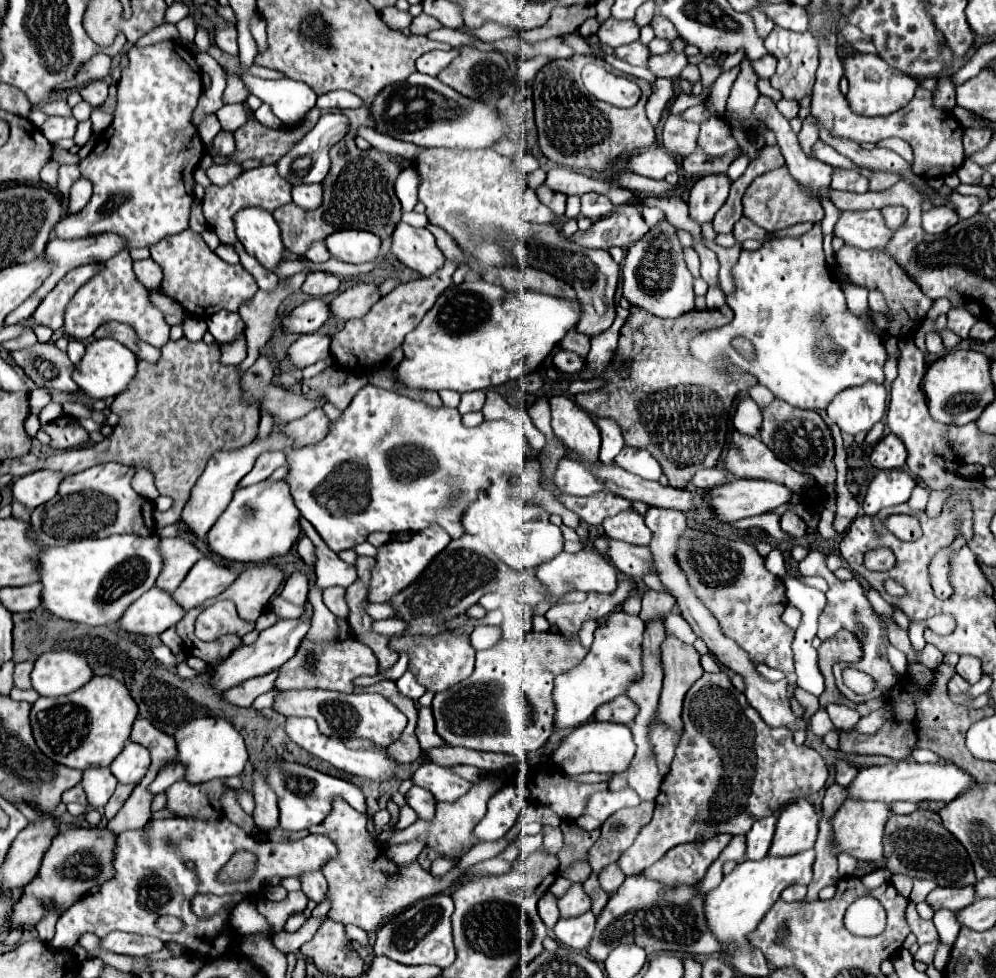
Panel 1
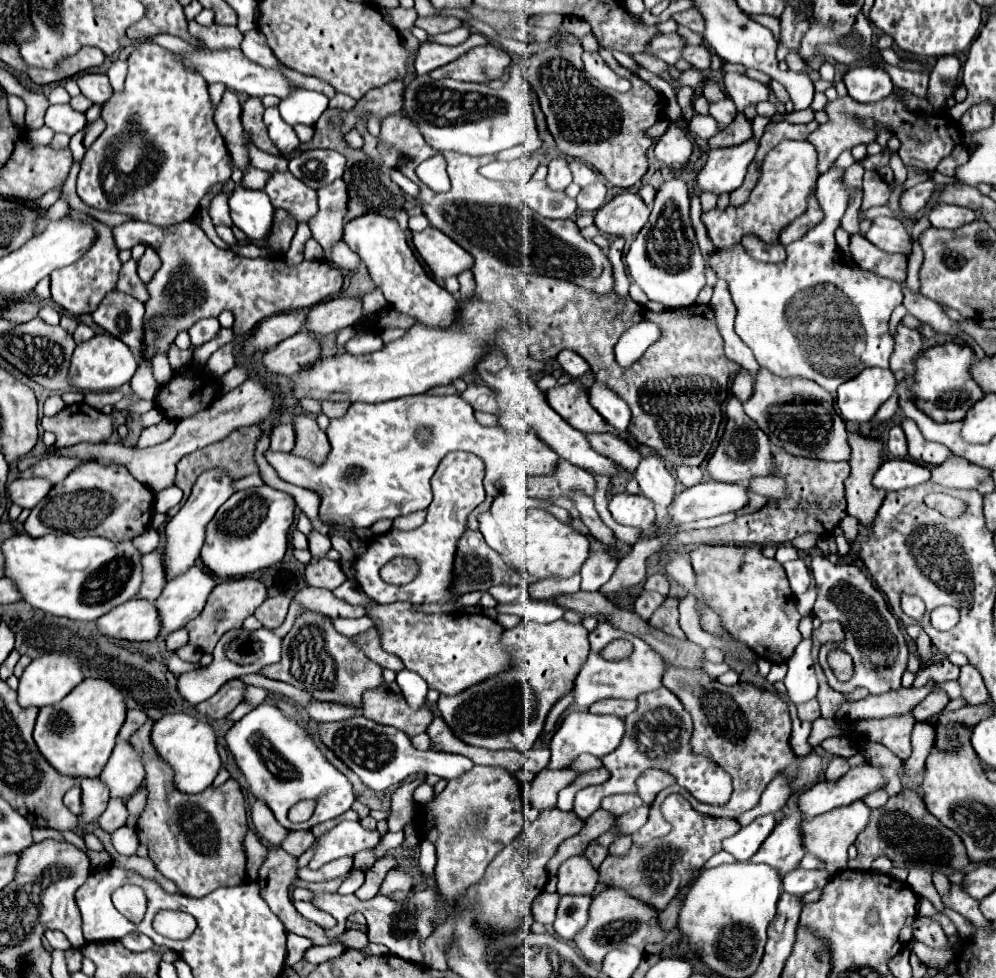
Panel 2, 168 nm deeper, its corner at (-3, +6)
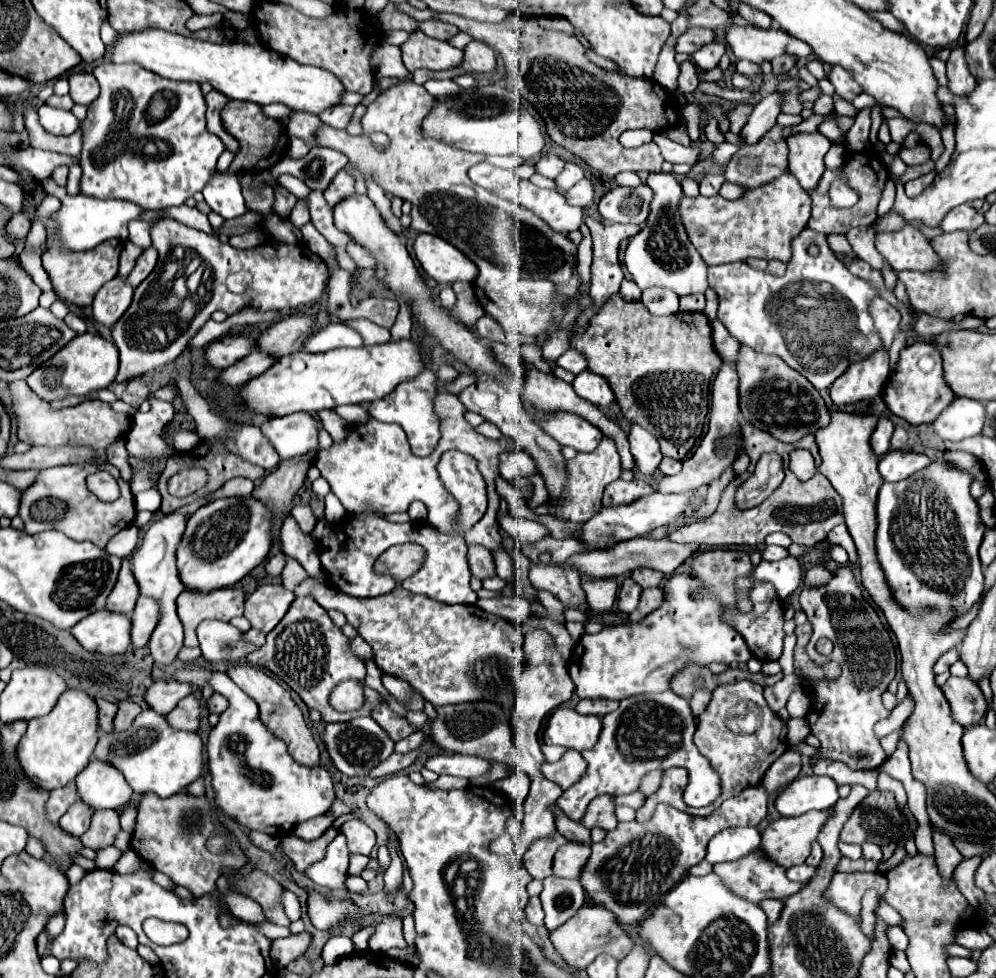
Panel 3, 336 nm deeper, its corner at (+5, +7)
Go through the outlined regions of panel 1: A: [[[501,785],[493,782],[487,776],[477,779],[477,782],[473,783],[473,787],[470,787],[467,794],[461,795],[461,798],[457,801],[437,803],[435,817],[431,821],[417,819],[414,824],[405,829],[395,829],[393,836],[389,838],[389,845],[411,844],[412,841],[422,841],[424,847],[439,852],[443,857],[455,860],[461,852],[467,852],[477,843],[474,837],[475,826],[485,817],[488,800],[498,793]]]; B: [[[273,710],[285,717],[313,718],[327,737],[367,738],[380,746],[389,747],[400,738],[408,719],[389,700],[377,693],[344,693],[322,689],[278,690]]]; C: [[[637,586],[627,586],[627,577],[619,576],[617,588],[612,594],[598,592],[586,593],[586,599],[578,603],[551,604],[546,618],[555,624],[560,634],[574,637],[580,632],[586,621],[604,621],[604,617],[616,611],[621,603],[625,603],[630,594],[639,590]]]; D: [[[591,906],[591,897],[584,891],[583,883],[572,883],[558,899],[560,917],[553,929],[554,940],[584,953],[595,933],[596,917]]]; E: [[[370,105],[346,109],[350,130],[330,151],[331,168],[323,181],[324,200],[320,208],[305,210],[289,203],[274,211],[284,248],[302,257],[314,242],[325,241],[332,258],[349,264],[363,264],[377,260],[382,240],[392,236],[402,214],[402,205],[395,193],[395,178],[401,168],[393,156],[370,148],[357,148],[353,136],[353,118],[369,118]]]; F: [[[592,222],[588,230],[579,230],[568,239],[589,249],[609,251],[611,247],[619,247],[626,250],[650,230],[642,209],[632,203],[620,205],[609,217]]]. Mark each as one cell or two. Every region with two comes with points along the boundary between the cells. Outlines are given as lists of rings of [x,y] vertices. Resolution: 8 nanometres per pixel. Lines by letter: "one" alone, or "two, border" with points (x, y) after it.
A: one
B: one
C: one
D: two, border (590, 910), (578, 916), (560, 917)
E: two, border (323, 240), (330, 233), (341, 229), (364, 229), (372, 232), (381, 241)
F: one

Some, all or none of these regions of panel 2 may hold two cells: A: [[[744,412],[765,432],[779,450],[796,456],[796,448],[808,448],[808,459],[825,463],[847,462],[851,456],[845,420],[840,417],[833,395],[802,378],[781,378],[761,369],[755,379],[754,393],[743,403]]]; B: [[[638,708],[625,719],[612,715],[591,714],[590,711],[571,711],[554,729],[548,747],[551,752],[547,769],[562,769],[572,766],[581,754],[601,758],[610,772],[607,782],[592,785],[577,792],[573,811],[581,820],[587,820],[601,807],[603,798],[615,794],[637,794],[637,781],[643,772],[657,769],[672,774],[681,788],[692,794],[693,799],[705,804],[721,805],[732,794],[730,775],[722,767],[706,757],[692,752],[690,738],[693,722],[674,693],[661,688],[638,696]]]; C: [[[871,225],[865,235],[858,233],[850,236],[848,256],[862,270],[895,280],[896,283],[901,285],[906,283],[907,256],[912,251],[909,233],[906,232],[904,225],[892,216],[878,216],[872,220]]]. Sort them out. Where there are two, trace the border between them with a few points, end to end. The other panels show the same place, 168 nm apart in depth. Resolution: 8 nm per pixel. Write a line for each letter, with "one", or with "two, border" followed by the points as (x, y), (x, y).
A: one
B: two, border (624, 719), (625, 731), (622, 741), (615, 750), (601, 758)
C: two, border (865, 235), (871, 243), (881, 249), (890, 252), (901, 252), (907, 255)

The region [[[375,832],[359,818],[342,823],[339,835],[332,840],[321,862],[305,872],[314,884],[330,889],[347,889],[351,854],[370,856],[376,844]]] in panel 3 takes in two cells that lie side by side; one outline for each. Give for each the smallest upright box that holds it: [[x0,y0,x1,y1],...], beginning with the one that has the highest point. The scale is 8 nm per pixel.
[[339,818,376,856],[305,833,351,889]]

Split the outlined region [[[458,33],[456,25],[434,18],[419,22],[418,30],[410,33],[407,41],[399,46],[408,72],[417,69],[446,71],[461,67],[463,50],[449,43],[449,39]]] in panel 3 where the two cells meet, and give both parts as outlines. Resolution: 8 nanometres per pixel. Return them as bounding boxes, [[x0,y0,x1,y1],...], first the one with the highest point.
[[418,18,459,41],[399,30,463,72]]

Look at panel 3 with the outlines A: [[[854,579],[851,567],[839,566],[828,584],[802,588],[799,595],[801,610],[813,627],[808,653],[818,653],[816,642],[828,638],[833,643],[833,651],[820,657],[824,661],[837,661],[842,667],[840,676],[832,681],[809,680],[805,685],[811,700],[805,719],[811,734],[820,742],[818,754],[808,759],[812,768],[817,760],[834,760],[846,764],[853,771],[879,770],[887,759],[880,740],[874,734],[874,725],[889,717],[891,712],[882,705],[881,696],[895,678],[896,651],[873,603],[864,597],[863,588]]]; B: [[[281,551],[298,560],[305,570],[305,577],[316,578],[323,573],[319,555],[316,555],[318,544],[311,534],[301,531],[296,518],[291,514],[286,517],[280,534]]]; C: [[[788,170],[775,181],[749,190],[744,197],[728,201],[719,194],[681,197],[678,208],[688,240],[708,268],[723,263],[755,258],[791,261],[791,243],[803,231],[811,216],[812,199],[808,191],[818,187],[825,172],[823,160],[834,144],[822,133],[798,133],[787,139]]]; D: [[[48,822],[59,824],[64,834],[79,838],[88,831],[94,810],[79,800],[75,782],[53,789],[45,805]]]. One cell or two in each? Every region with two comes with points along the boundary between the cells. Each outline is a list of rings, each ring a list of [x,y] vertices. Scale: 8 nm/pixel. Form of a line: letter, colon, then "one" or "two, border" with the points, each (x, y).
A: one
B: one
C: two, border (789, 169), (789, 172), (799, 186), (807, 192)
D: two, border (78, 800), (58, 819), (59, 823)

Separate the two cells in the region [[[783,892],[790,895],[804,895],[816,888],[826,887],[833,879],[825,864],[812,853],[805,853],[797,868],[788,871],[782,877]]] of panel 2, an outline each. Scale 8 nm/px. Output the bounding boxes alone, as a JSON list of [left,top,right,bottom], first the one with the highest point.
[[797,853,825,870],[782,867,833,895]]

